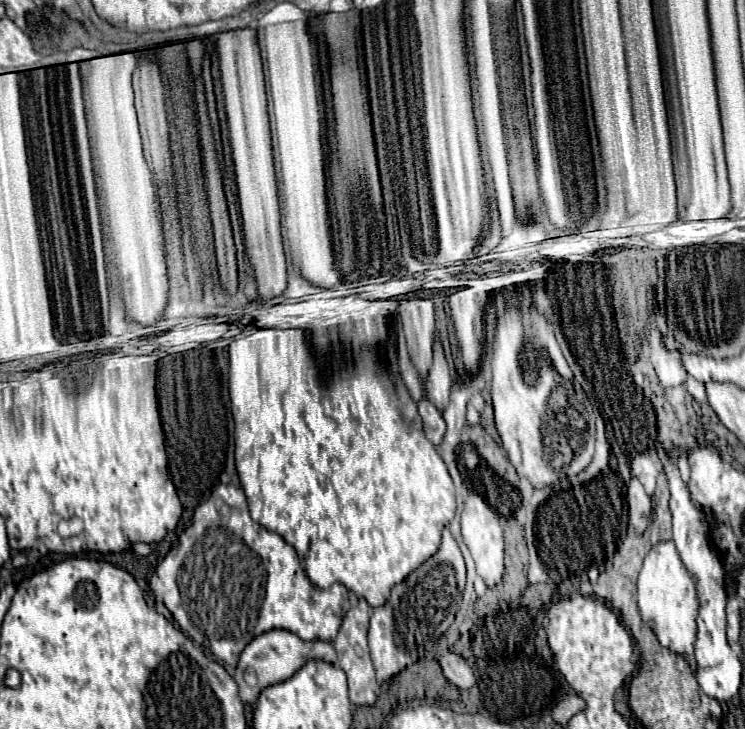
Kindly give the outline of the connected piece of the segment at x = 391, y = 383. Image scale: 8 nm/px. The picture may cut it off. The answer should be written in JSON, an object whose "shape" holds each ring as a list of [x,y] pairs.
{"shape":[[[253,330],[253,334],[235,338],[229,344],[229,396],[235,423],[235,464],[241,480],[241,488],[249,502],[251,518],[265,526],[269,532],[279,534],[291,544],[301,560],[301,566],[315,588],[323,590],[337,580],[357,598],[365,598],[371,608],[379,608],[387,602],[389,592],[395,584],[403,582],[413,570],[417,570],[427,558],[439,550],[441,532],[455,516],[455,488],[447,472],[445,462],[437,454],[435,446],[427,440],[421,429],[417,404],[411,400],[405,384],[381,362],[363,362],[361,372],[331,372],[333,376],[323,378],[323,370],[317,366],[317,358],[309,350],[307,334],[303,330]]]}

